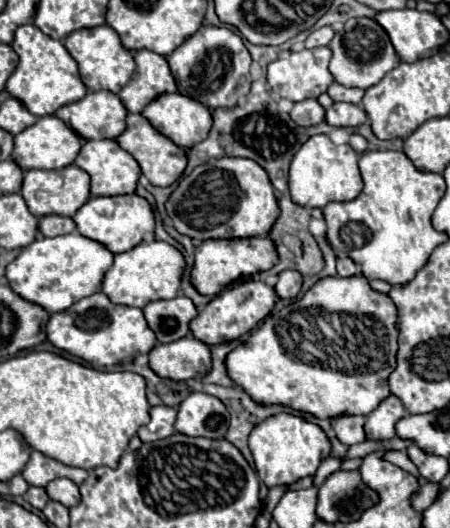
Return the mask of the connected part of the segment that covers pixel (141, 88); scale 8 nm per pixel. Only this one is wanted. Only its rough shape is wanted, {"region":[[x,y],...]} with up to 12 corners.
{"region":[[134,53],[136,71],[118,93],[130,113],[174,93],[166,57]]}

